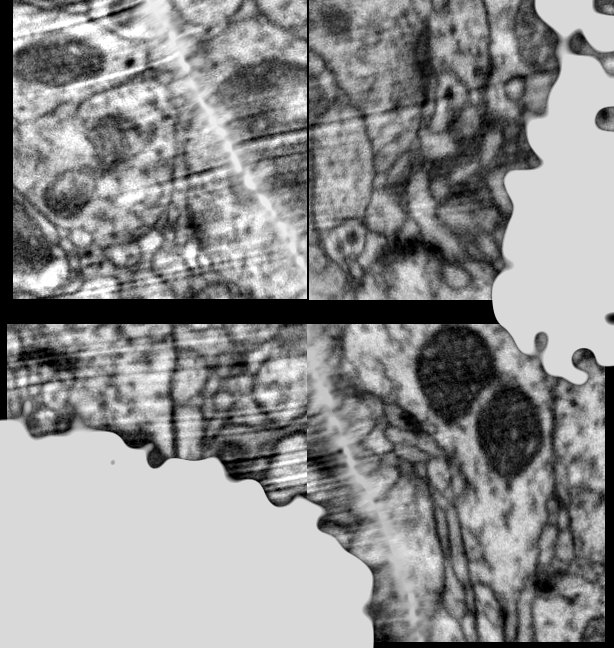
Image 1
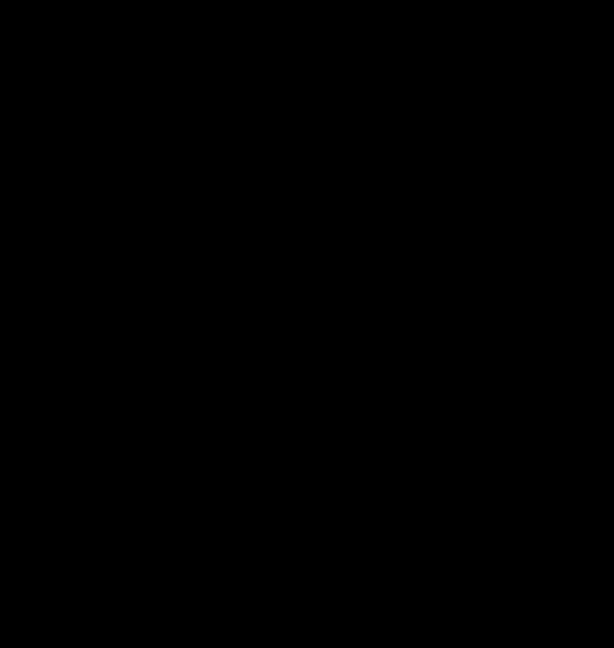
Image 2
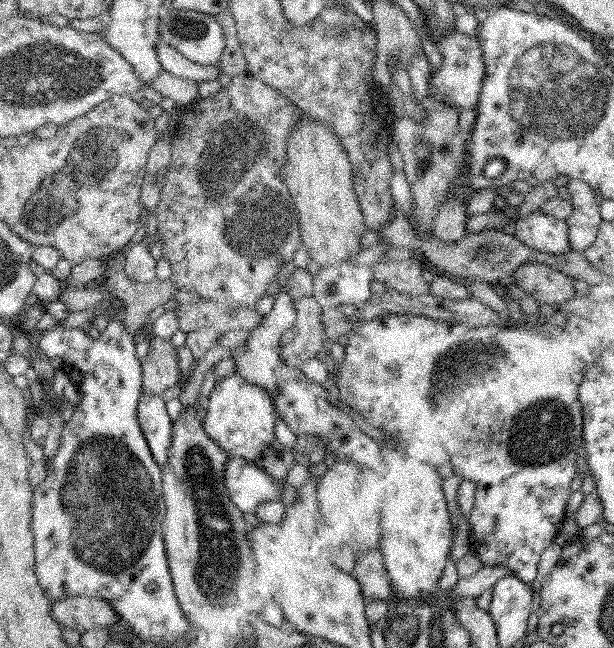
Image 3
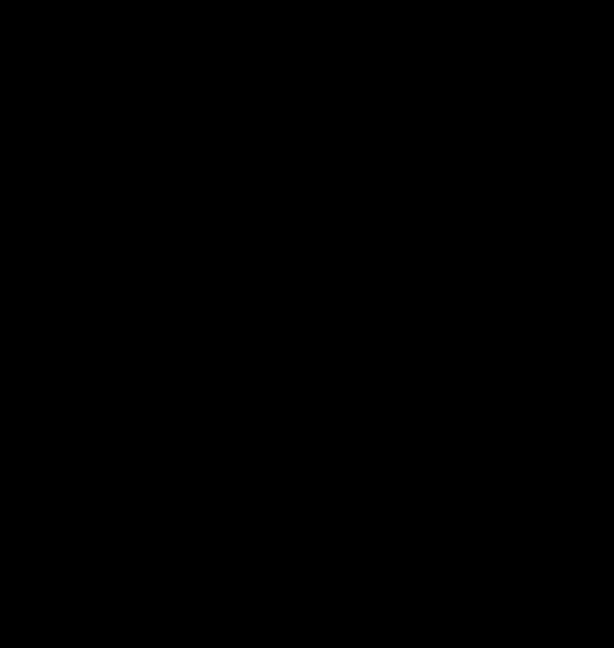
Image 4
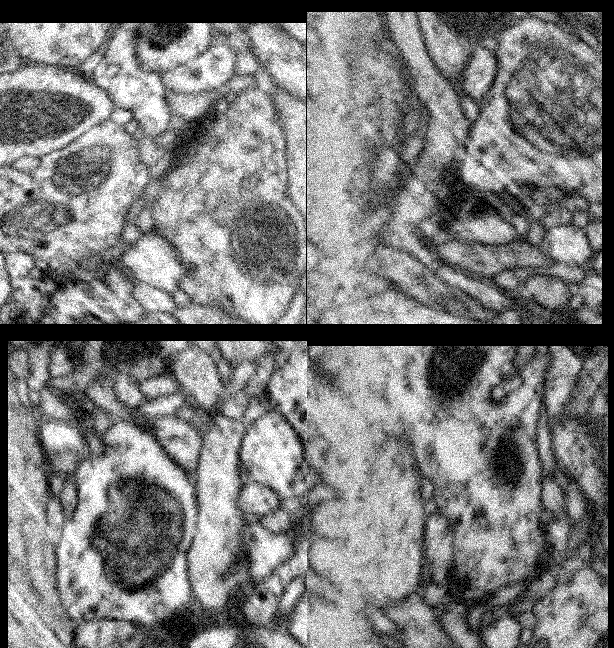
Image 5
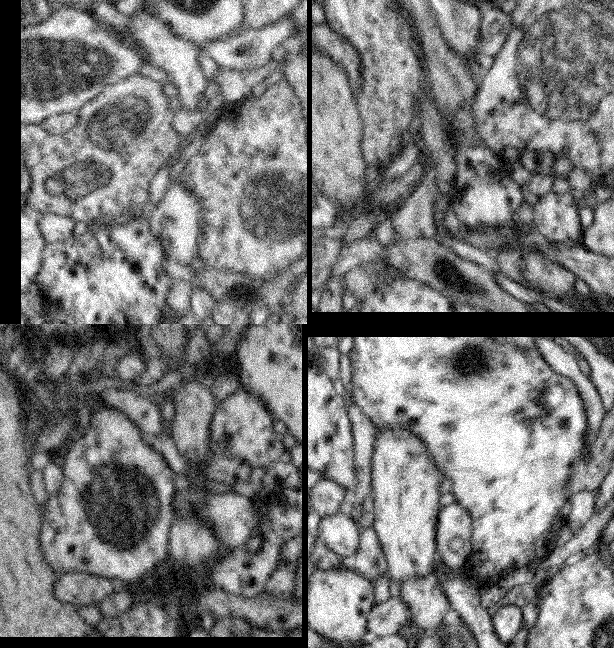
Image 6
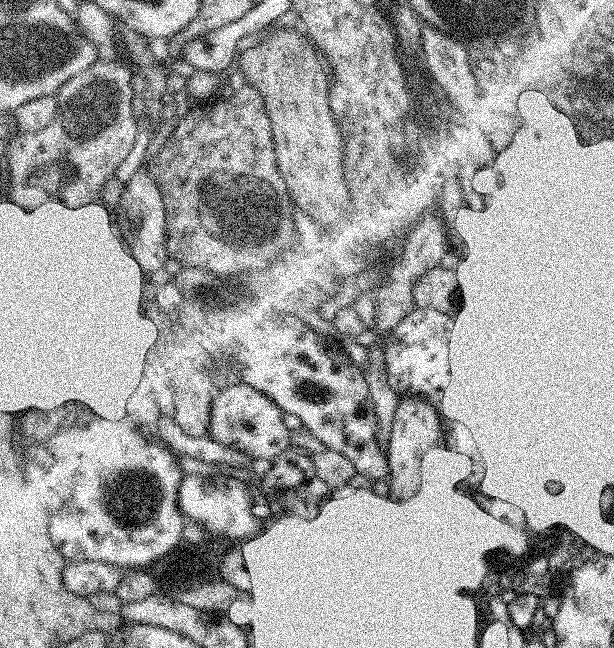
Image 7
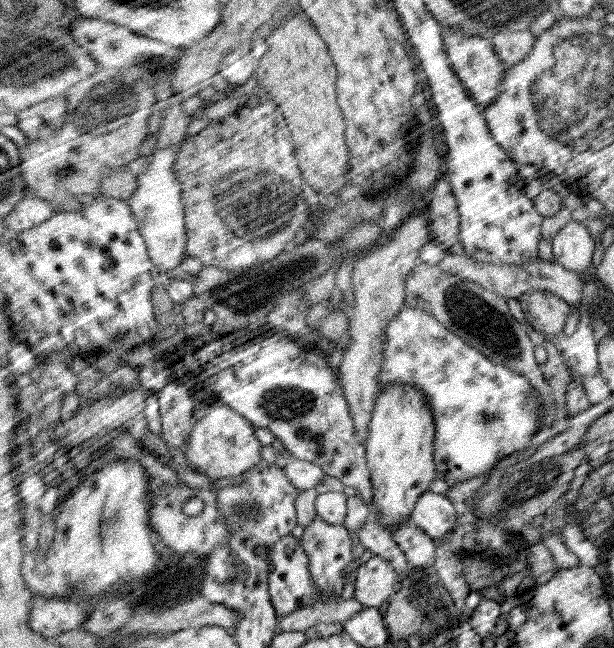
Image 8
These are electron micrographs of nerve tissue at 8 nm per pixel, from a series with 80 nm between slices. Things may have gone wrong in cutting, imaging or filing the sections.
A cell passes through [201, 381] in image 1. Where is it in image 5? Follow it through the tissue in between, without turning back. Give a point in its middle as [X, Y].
[200, 379]

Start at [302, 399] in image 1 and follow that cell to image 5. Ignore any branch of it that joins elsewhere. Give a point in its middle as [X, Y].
[272, 453]

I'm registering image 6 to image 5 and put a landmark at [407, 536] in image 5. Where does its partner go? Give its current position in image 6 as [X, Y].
[425, 525]

